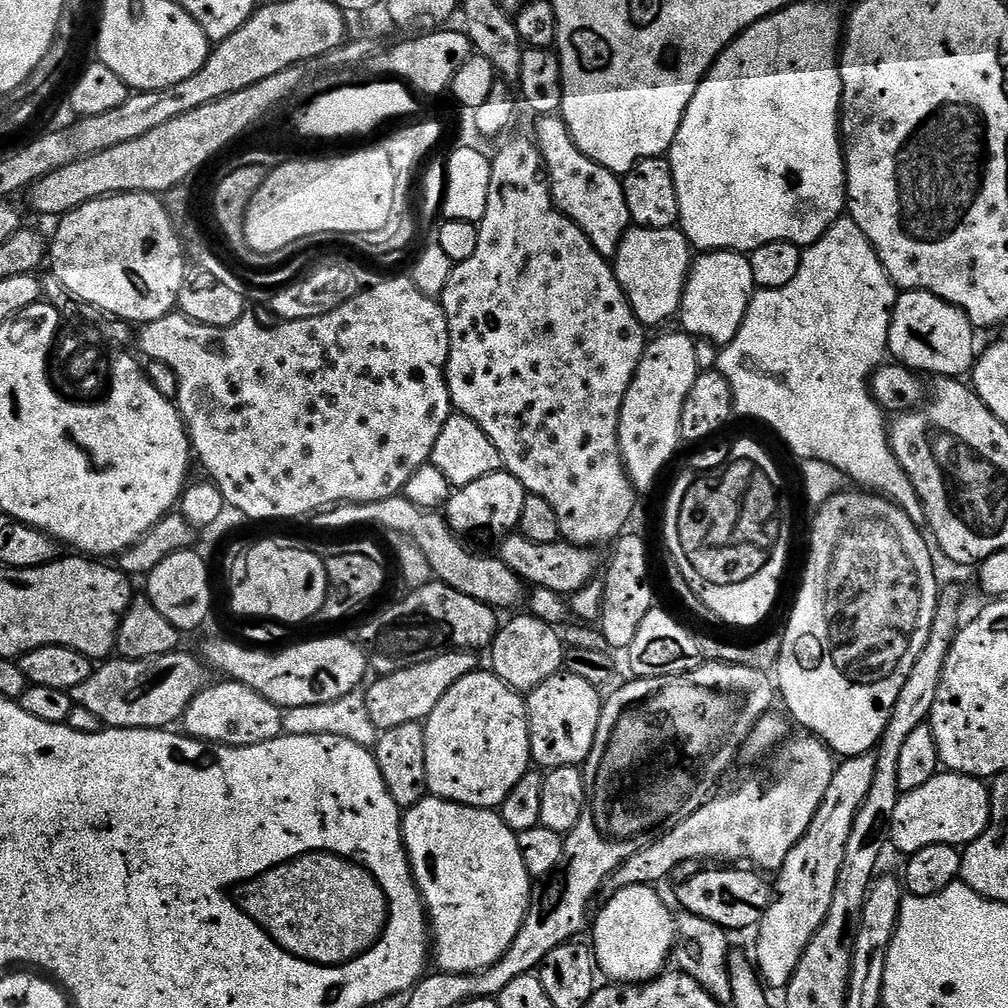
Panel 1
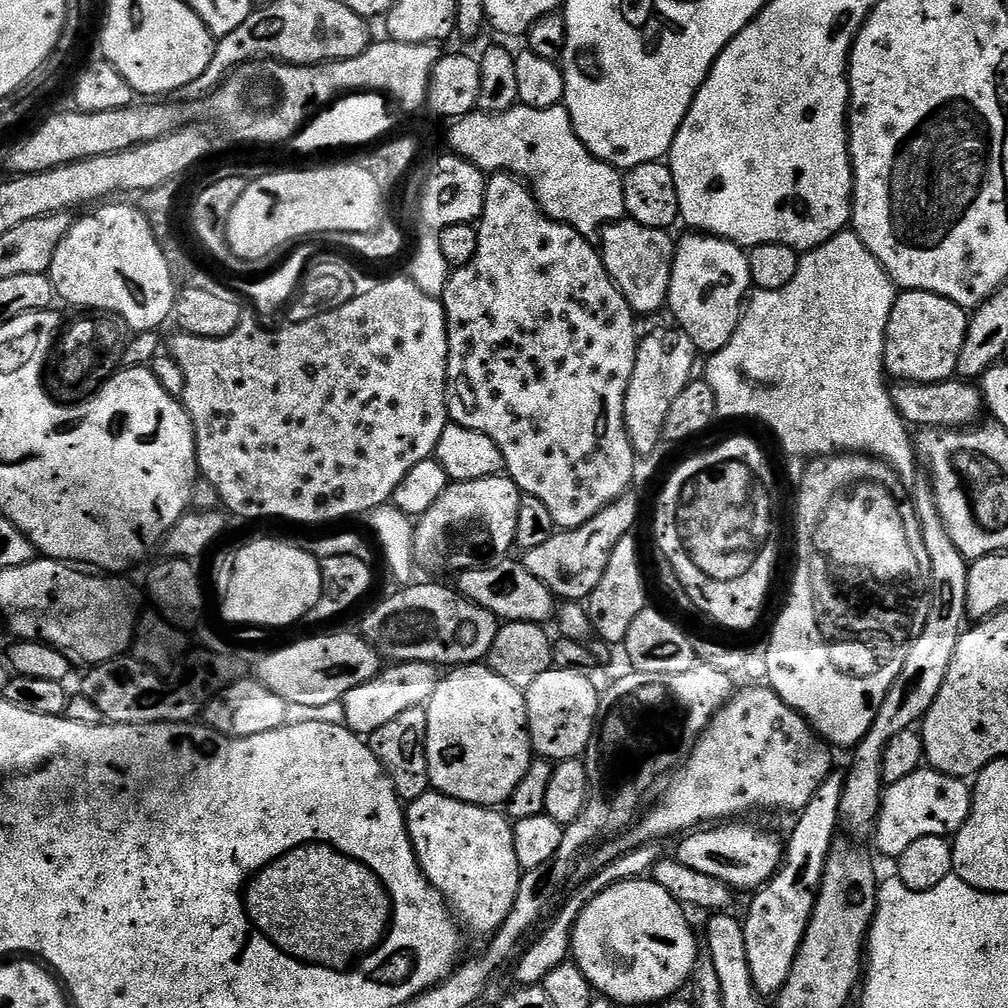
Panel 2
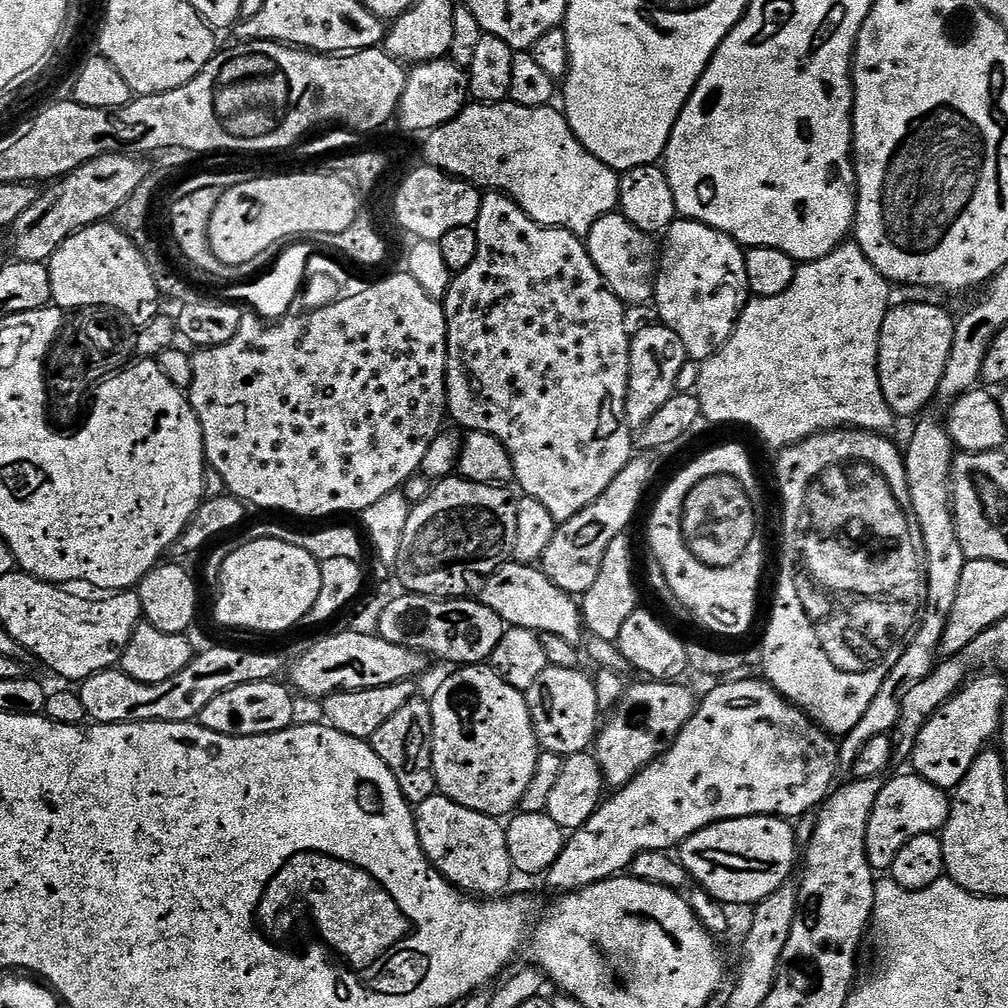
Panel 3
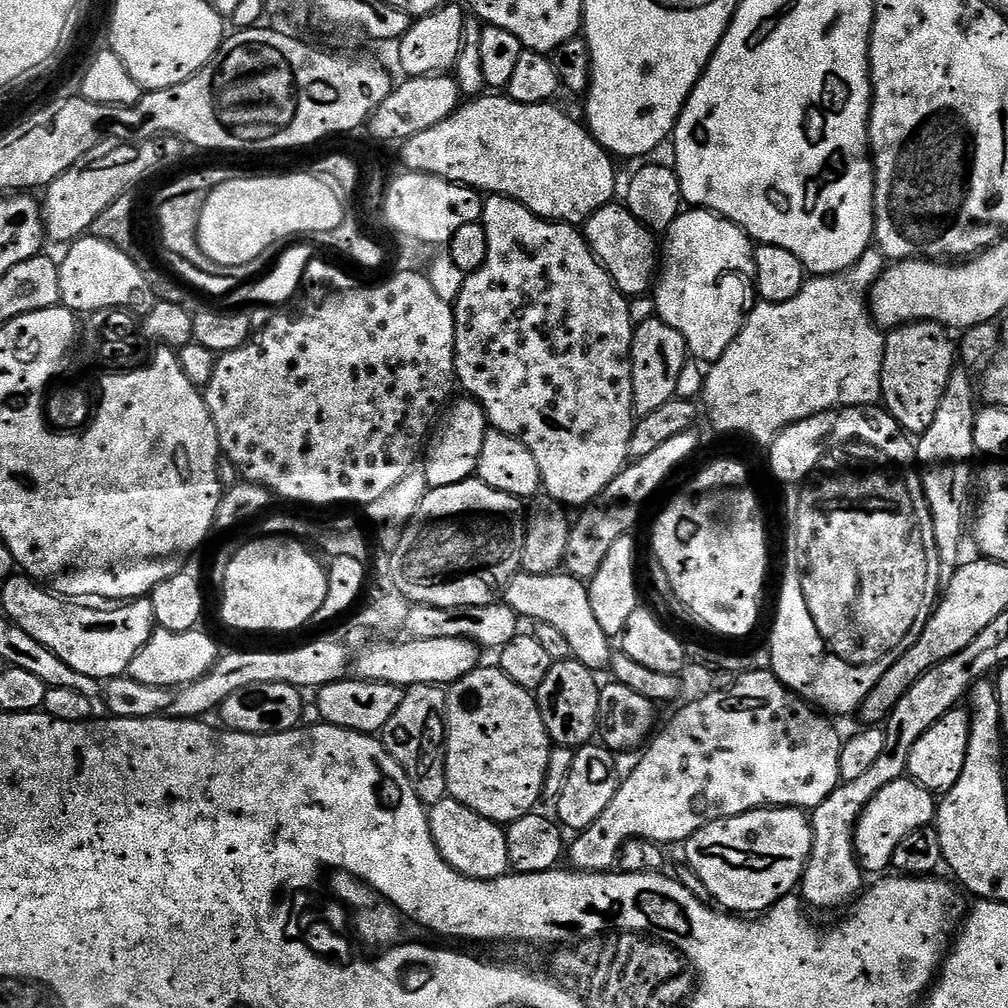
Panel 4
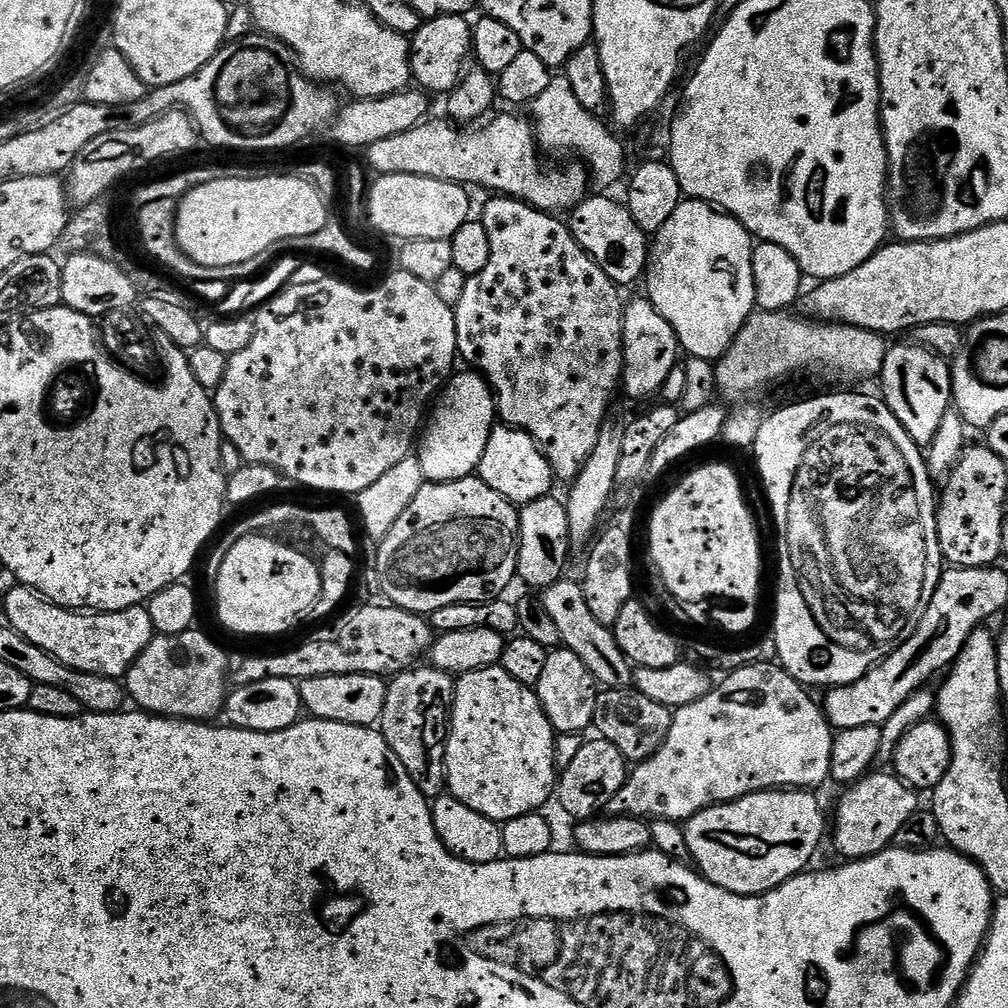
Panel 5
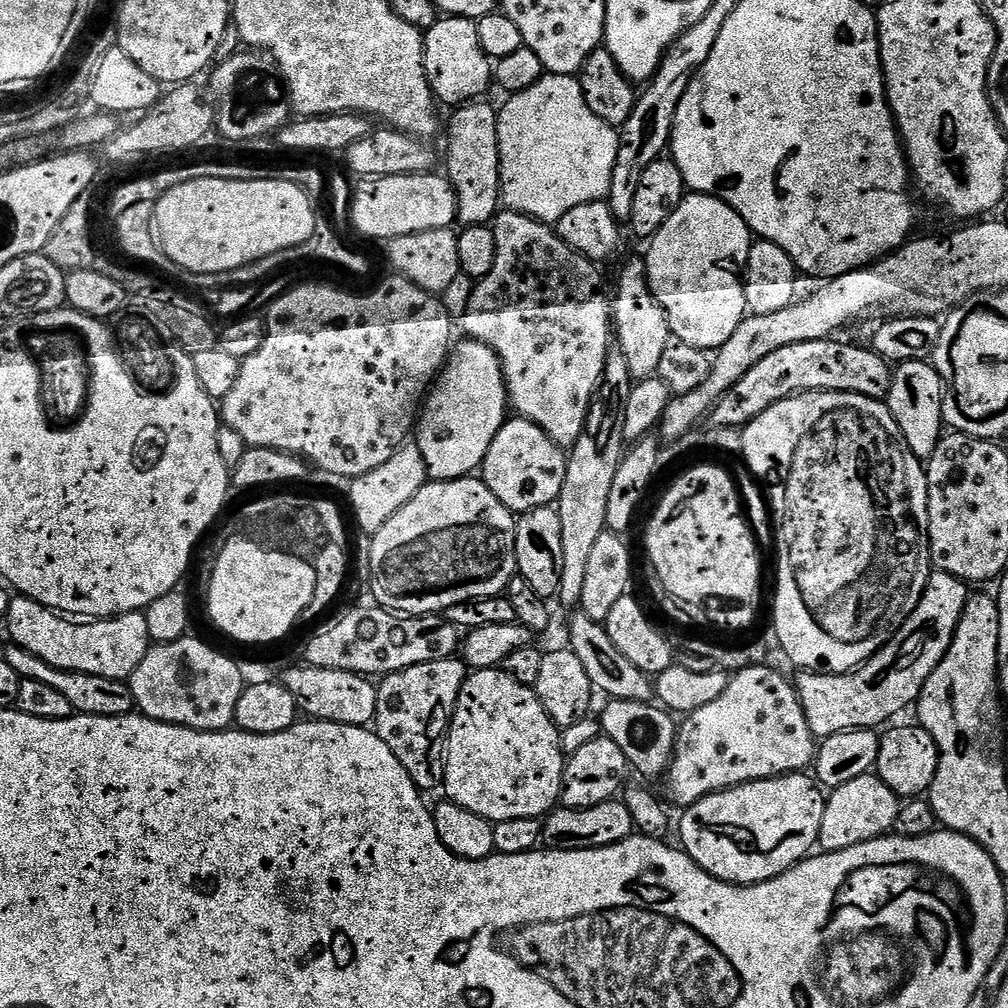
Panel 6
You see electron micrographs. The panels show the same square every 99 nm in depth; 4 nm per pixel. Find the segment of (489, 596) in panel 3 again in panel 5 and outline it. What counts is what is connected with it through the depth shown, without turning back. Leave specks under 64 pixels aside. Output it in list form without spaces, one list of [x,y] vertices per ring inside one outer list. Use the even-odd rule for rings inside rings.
[[[565,578],[554,586],[543,589],[542,599],[550,618],[558,626],[563,647],[569,648],[582,662],[586,662],[586,670],[596,680],[597,685],[605,689],[631,688],[634,684],[634,668],[624,651],[618,646],[612,628],[602,626],[594,614],[590,614],[590,606],[586,606],[584,589],[579,583],[576,584],[571,578]]]

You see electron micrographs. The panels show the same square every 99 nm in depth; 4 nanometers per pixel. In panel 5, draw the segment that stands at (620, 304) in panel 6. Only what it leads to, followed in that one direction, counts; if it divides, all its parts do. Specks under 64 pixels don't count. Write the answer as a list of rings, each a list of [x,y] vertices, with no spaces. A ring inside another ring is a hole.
[[[647,298],[628,300],[624,306],[624,375],[622,392],[632,400],[659,397],[671,371],[681,363],[682,349],[670,322],[654,310]]]

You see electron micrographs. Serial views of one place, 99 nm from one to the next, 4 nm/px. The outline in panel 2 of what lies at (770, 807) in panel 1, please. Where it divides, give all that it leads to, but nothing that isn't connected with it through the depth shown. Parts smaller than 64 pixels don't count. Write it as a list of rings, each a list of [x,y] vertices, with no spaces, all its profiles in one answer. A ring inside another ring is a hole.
[[[649,842],[631,847],[630,852],[624,853],[623,851],[620,855],[617,855],[616,859],[612,860],[611,863],[599,867],[596,870],[598,872],[590,877],[576,893],[573,891],[571,895],[563,901],[559,911],[551,917],[550,923],[543,929],[545,932],[529,946],[528,950],[526,948],[515,961],[515,983],[520,986],[526,984],[543,985],[544,979],[546,979],[559,964],[563,964],[569,959],[572,950],[571,931],[573,926],[578,922],[578,918],[582,914],[584,908],[587,907],[590,902],[594,902],[594,898],[598,898],[598,894],[602,894],[610,886],[621,884],[627,880],[638,880],[647,877],[649,873],[651,873],[652,868],[655,867],[656,861],[661,859],[662,856],[662,852],[659,852],[656,848],[659,847],[657,847],[655,843]]]

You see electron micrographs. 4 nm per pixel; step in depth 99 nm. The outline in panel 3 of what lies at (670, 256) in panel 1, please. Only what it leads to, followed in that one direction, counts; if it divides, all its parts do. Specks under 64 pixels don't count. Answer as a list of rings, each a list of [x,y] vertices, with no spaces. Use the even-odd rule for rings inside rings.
[[[617,210],[598,218],[598,222],[594,222],[594,226],[588,231],[586,243],[588,253],[594,258],[600,273],[604,275],[604,281],[608,283],[608,287],[612,289],[613,294],[624,301],[625,305],[644,304],[647,300],[649,303],[655,297],[656,285],[654,281],[660,271],[662,248],[653,233],[638,230],[638,226],[634,226],[634,222],[630,222],[623,212]]]

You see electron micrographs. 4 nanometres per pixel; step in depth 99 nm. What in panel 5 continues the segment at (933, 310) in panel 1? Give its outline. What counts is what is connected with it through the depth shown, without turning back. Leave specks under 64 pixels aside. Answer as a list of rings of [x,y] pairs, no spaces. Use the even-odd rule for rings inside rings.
[[[893,343],[886,354],[878,383],[884,387],[882,399],[888,408],[902,422],[906,434],[915,444],[927,446],[938,434],[942,418],[953,407],[952,403],[952,369],[949,361],[937,352],[924,348],[918,343]]]

